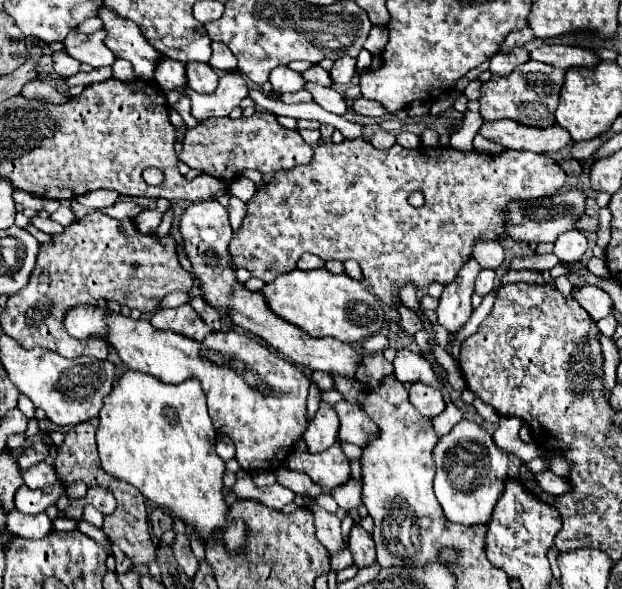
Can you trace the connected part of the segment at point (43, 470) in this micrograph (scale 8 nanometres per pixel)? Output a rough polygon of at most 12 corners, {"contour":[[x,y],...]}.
{"contour":[[41,461],[23,471],[27,487],[57,483],[53,465]]}

